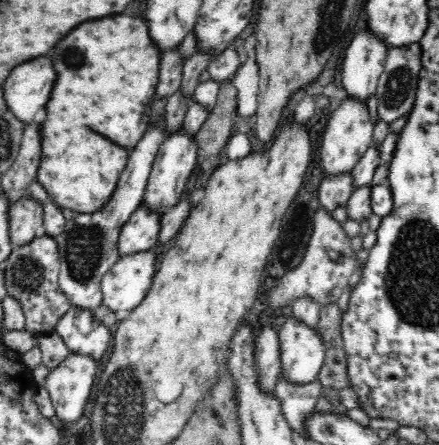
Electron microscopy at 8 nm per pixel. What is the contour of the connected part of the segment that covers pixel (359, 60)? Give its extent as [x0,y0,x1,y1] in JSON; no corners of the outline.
[341,27,387,104]

